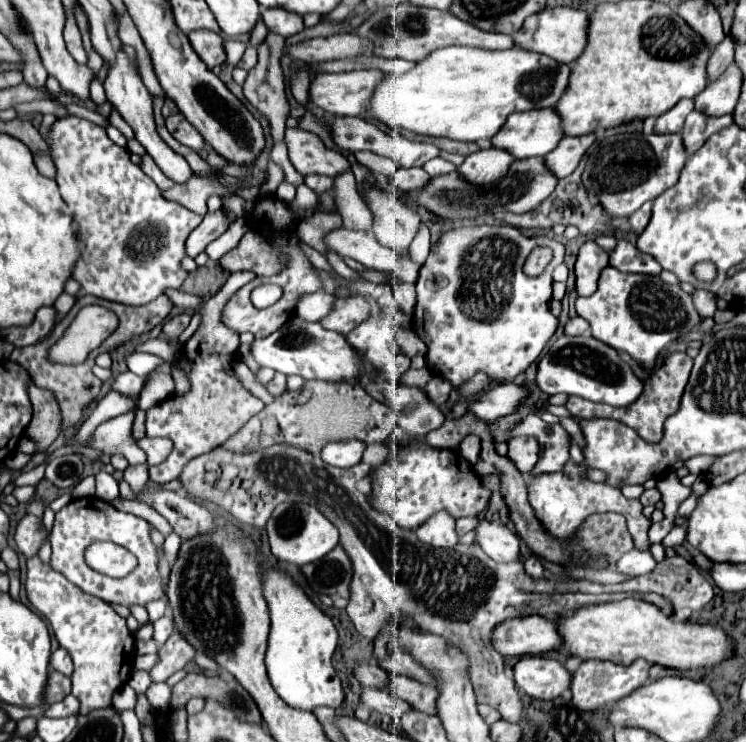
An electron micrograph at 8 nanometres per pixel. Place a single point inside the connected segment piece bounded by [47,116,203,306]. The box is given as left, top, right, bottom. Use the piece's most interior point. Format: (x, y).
(134, 239)

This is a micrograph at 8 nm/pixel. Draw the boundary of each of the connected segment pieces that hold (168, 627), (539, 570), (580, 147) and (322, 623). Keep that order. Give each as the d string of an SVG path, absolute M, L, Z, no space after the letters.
M163 616L163 618L159 618L157 622L153 622L153 638L155 638L155 642L157 642L159 646L165 644L165 640L167 640L171 634L173 634L173 622L171 622L169 616Z
M529 556L527 560L525 560L525 570L531 574L531 576L535 576L535 578L541 578L543 576L543 564L541 564L541 560L539 560L539 556Z
M595 134L563 138L557 144L557 148L549 156L545 156L545 162L557 178L565 178L579 166L583 154L589 150L593 142L595 142Z
M263 566L263 592L271 612L267 646L267 672L275 692L291 706L313 712L315 706L337 708L343 702L343 688L331 664L337 648L337 630L331 618L279 568Z

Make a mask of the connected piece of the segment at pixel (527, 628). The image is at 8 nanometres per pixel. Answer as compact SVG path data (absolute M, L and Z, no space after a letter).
M519 616L491 632L491 646L503 656L543 654L561 646L557 624L543 616Z

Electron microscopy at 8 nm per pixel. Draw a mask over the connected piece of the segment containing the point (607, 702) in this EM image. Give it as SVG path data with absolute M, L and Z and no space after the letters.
M585 660L573 674L571 692L573 692L573 704L581 710L597 710L601 706L611 706L619 698L631 694L635 688L643 686L649 678L649 664L645 660L635 660L629 666L619 666L609 660Z

